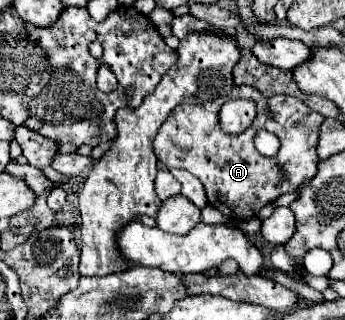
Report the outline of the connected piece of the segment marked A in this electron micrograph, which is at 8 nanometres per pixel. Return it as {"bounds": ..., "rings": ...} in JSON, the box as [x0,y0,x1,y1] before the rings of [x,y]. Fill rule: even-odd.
{"bounds":[154,86,324,222],"rings":[[[234,86],[230,92],[230,98],[248,98],[254,100],[258,104],[258,114],[256,120],[252,122],[252,126],[238,136],[226,136],[222,146],[220,146],[220,126],[218,126],[218,110],[224,104],[226,98],[216,98],[210,102],[202,102],[202,104],[180,104],[176,106],[176,110],[172,110],[172,114],[166,118],[166,122],[160,126],[156,138],[154,138],[154,152],[158,156],[158,160],[166,166],[166,168],[180,168],[180,170],[188,170],[192,172],[206,188],[208,194],[208,204],[218,208],[224,216],[228,216],[230,220],[236,222],[244,222],[250,218],[256,218],[256,214],[270,202],[274,202],[278,196],[286,194],[286,192],[294,192],[306,182],[312,180],[314,174],[318,172],[318,158],[316,158],[316,138],[318,138],[318,130],[320,124],[324,122],[324,118],[320,114],[316,114],[314,110],[308,110],[308,106],[304,106],[304,102],[300,102],[298,98],[292,96],[272,96],[266,98],[264,94],[260,94],[256,88],[252,86]],[[258,130],[268,130],[272,134],[276,134],[280,138],[280,150],[276,156],[266,158],[262,156],[256,146],[254,146],[254,136]]]}

